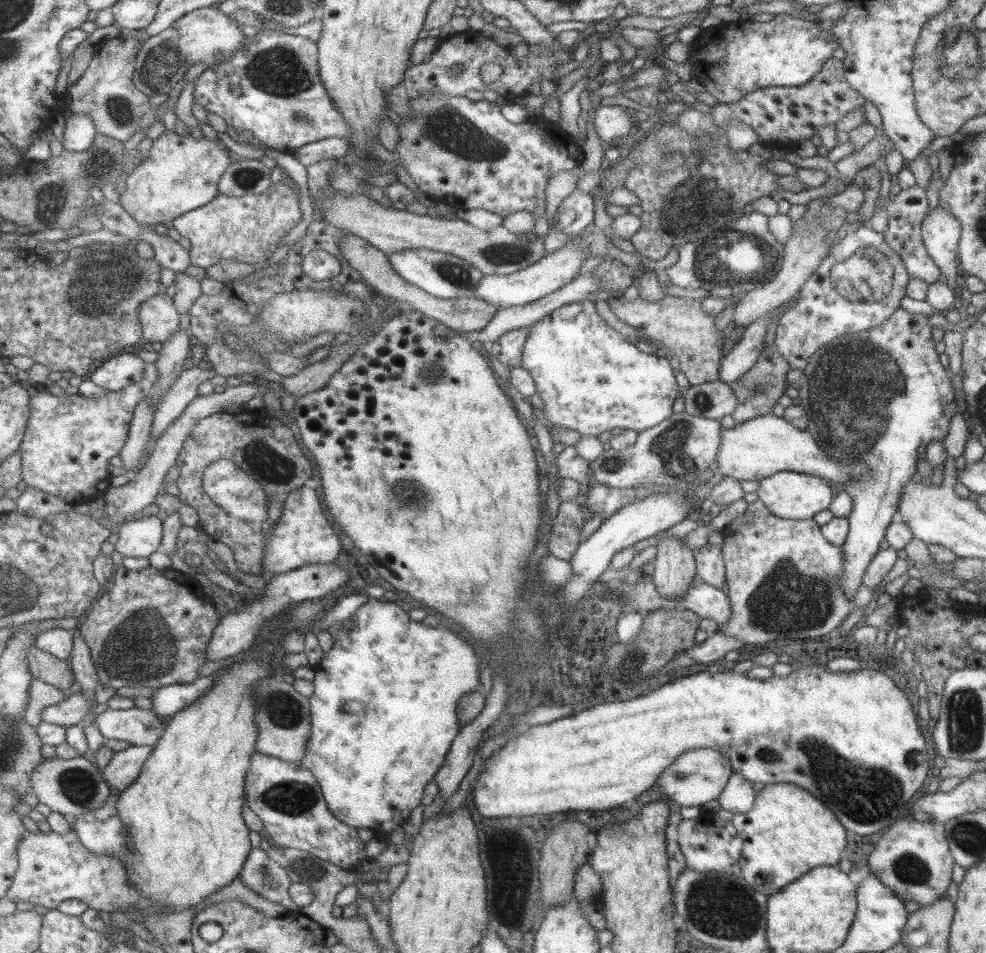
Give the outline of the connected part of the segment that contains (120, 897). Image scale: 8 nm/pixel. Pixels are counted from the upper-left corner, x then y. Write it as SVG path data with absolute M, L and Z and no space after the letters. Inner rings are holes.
M28 830L19 845L19 870L15 876L13 887L8 897L15 903L31 902L33 905L49 909L58 907L69 899L85 902L91 909L115 914L124 913L133 916L137 910L133 906L142 896L127 884L127 868L125 862L107 855L95 855L81 843L79 835L70 830L67 834L51 831L48 834L33 834ZM127 909L131 909L130 911Z

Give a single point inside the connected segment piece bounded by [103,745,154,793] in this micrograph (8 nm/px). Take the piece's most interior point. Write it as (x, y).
(124, 770)

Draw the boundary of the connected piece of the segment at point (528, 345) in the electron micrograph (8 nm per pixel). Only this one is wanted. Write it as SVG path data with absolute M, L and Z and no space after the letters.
M586 298L568 302L528 327L521 367L531 376L535 392L543 402L543 409L538 413L542 422L575 430L583 436L597 437L615 428L639 433L655 427L672 413L679 390L664 356L639 351L634 343L609 327L597 315L595 301Z

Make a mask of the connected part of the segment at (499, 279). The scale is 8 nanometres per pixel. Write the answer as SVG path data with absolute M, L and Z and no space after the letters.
M588 240L587 246L582 248L569 244L563 245L553 253L543 255L535 263L513 274L484 275L484 279L474 292L474 296L486 300L499 309L532 303L573 280L572 278L576 275L580 264L588 258L583 255L586 252L591 253L590 240Z

